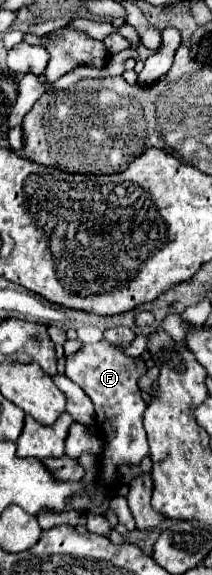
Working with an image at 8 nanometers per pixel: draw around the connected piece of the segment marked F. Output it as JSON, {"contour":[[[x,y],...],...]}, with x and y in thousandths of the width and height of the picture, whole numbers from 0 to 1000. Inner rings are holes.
{"contour":[[[495,591],[448,598],[401,598],[363,616],[316,619],[307,654],[344,661],[363,671],[382,671],[448,706],[458,748],[476,748],[495,772],[467,838],[486,842],[505,859],[533,859],[533,852],[552,849],[552,810],[656,807],[703,790],[703,772],[675,744],[675,717],[693,703],[646,671],[656,657],[684,647],[693,640],[665,626],[590,619],[561,605],[533,605]]]}

